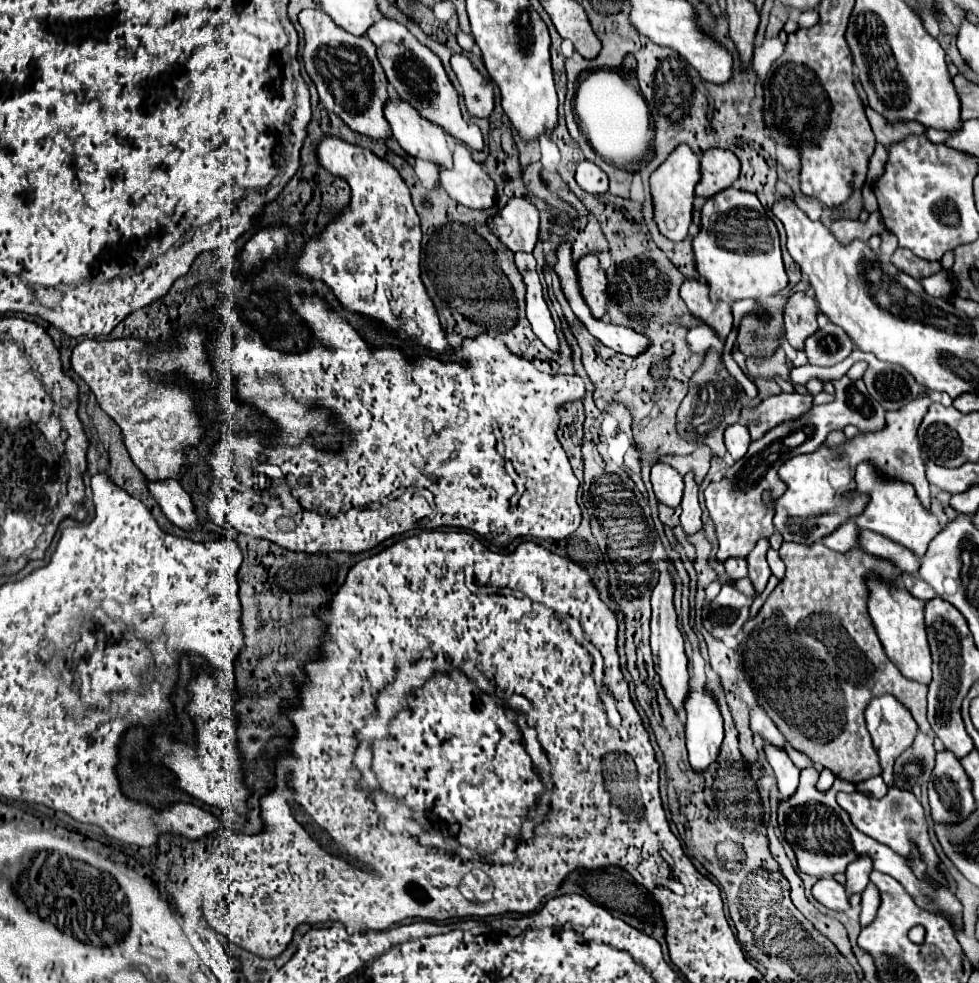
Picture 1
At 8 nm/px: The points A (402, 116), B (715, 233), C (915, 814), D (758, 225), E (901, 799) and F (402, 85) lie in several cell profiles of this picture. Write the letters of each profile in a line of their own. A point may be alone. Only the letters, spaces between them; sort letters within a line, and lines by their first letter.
A
B D
C E
F

